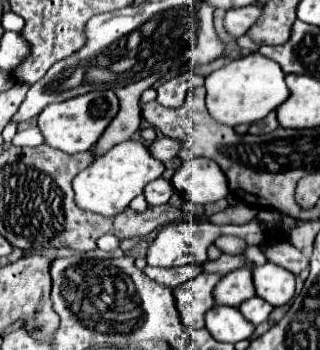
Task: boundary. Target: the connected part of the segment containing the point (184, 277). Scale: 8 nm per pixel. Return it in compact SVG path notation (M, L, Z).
M195 263L195 265L175 267L175 269L173 269L173 267L163 267L163 269L161 269L161 267L151 267L151 265L147 265L147 267L143 269L143 273L145 273L147 277L151 277L155 283L173 289L173 287L177 287L177 285L181 285L181 283L197 277L199 273L203 273L203 265Z

